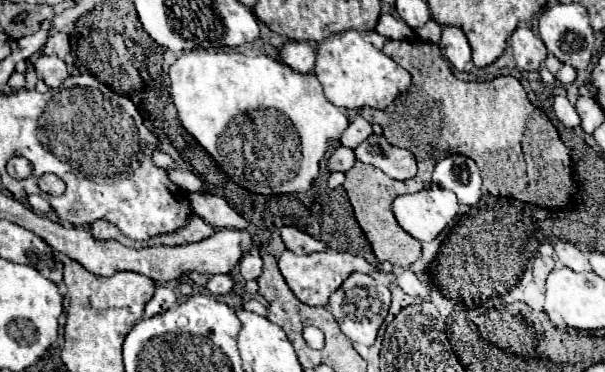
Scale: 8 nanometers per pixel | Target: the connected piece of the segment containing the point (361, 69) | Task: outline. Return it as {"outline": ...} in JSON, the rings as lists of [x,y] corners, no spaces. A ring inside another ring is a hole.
{"outline":[[[344,31],[330,35],[318,47],[316,55],[316,77],[324,87],[324,95],[330,103],[346,109],[386,109],[400,93],[410,87],[410,73],[404,67],[398,67],[390,57],[364,41],[358,31]]]}

